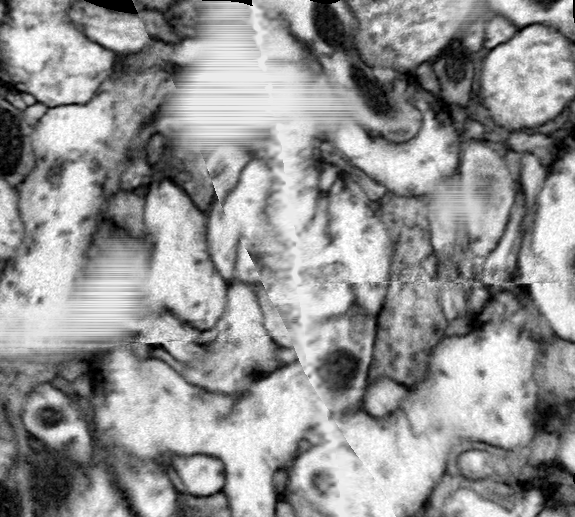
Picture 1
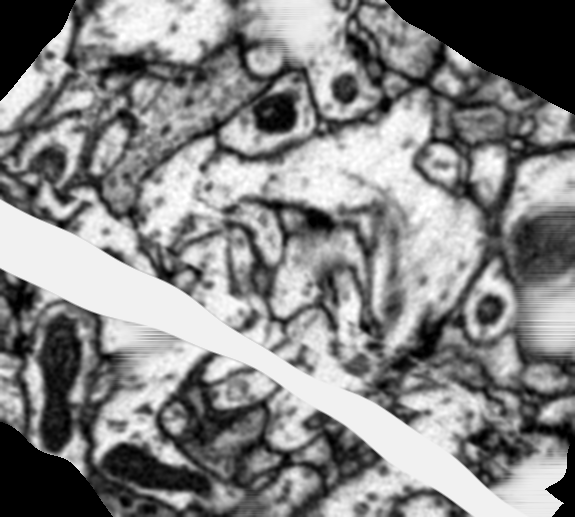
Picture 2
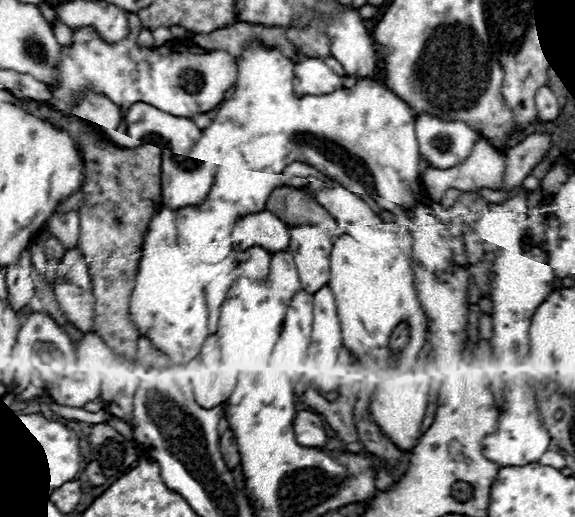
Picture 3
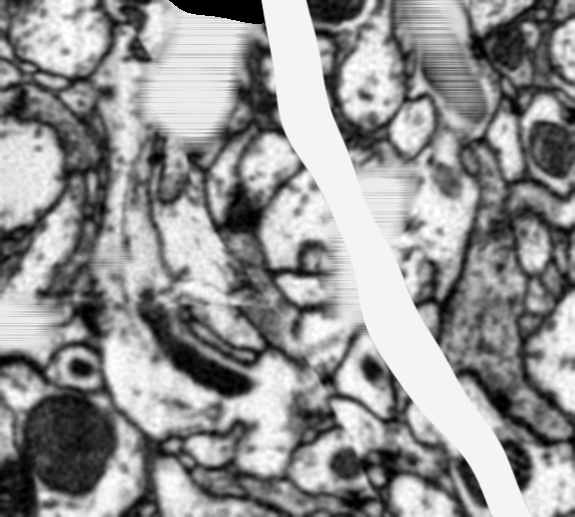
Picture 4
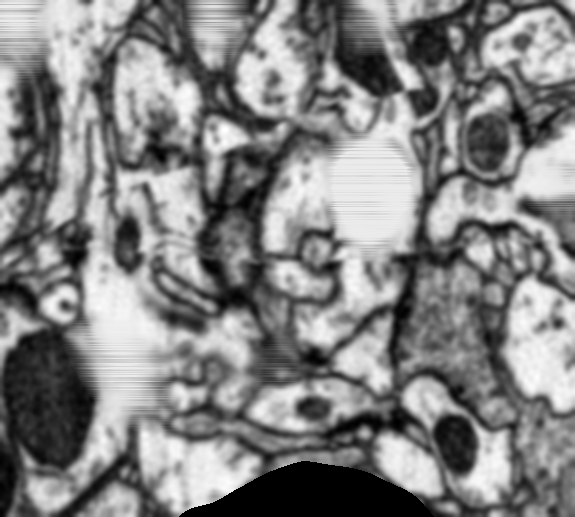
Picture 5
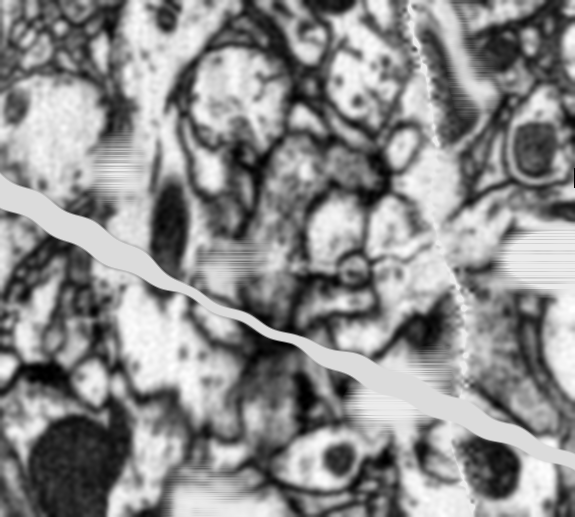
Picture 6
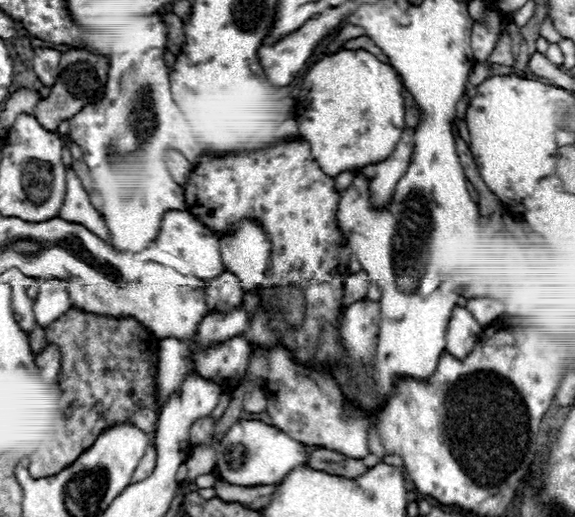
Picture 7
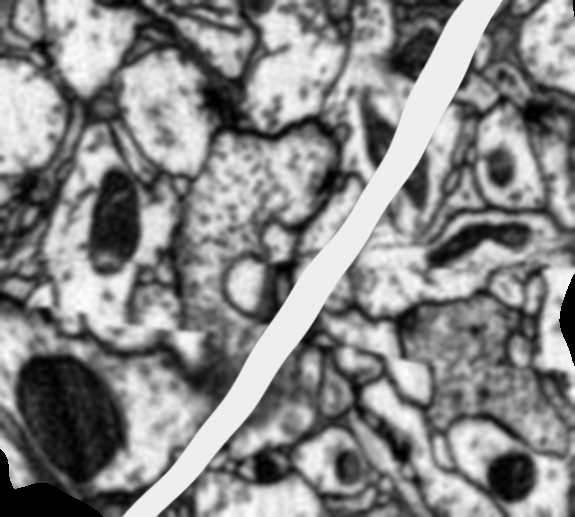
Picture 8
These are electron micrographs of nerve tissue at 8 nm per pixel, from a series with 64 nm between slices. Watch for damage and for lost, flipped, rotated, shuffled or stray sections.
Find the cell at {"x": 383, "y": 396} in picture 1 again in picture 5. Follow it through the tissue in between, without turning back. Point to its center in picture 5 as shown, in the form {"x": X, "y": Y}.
{"x": 477, "y": 467}

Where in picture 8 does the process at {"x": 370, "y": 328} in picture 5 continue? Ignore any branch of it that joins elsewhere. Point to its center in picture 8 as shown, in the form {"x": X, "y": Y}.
{"x": 467, "y": 510}

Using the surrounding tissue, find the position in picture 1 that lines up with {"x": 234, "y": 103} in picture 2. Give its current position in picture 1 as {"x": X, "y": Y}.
{"x": 381, "y": 352}

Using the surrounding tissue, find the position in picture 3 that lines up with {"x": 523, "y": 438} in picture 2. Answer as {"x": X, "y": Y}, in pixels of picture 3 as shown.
{"x": 557, "y": 210}

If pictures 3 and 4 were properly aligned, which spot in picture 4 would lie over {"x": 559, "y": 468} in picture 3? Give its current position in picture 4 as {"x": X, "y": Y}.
{"x": 39, "y": 74}

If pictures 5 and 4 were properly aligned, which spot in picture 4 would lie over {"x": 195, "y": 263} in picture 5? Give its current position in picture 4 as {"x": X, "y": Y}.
{"x": 229, "y": 313}

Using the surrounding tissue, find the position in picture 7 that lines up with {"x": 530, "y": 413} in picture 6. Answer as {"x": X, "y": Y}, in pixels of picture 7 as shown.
{"x": 56, "y": 457}

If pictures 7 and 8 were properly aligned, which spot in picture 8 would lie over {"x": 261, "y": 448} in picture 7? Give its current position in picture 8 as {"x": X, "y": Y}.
{"x": 326, "y": 454}

